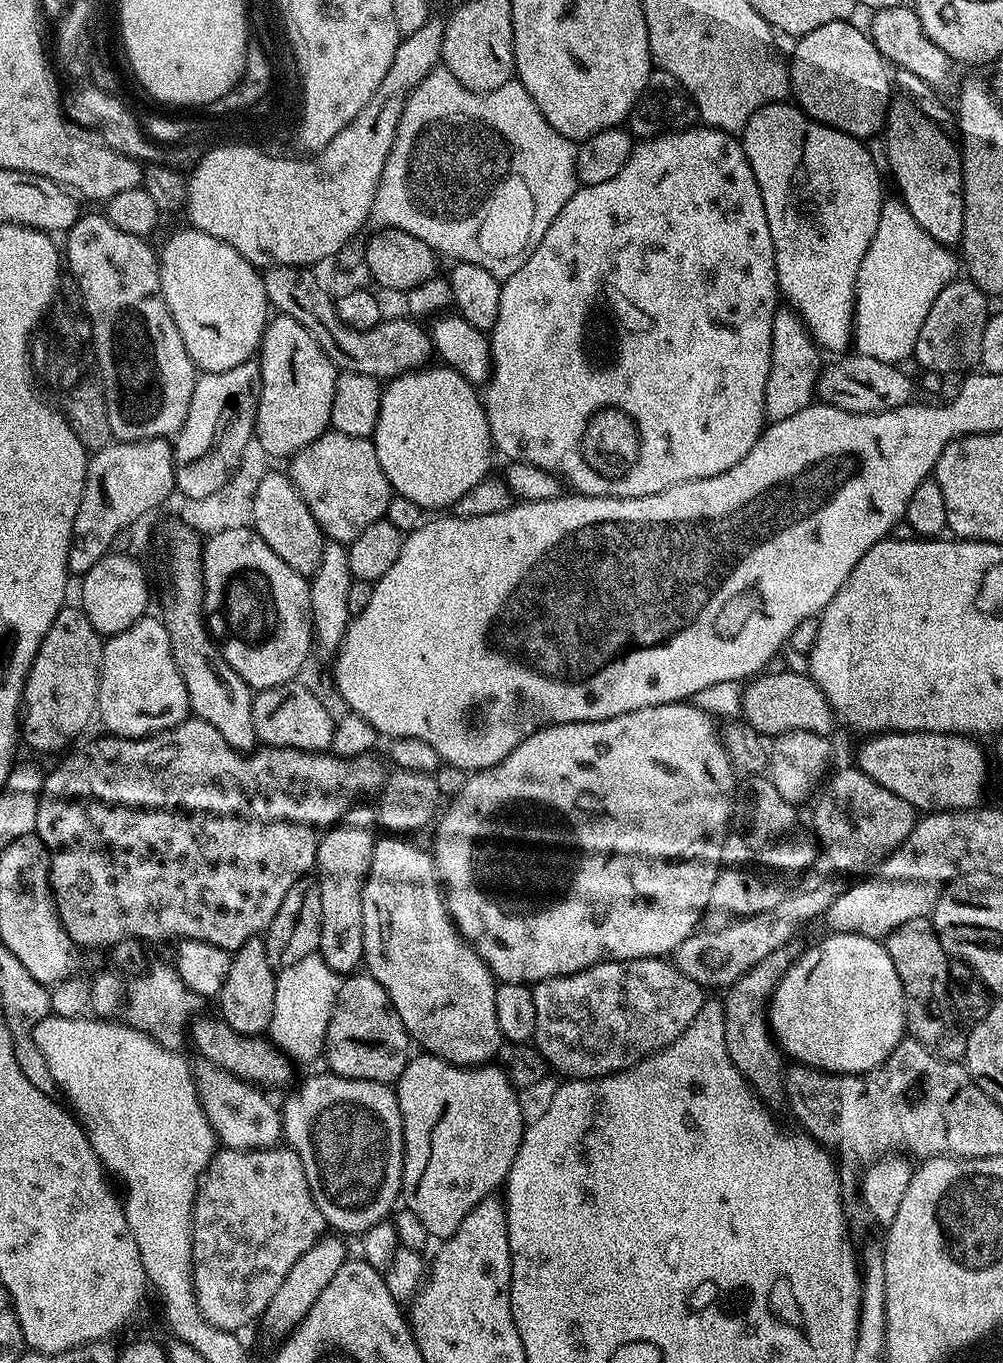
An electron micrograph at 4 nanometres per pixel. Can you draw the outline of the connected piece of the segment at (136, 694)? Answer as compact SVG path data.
M145 614L126 630L104 640L96 707L98 720L113 736L153 736L189 719L186 682L182 682L178 666L174 666L170 634L166 634L163 619Z

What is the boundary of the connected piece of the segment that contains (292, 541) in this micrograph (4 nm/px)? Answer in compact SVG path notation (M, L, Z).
M268 470L258 483L253 496L251 527L256 529L262 542L266 542L270 550L274 550L274 554L278 554L278 558L282 558L282 562L290 566L290 570L306 578L318 570L326 537L314 514L310 514L306 502L292 485L292 480L283 471Z

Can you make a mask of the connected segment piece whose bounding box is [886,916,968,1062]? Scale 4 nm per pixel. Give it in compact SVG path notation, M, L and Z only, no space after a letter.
M923 916L902 922L902 926L898 926L887 936L886 947L890 962L894 962L894 970L898 970L898 978L902 982L907 1035L918 1041L926 1052L934 1053L939 1060L963 1061L964 1052L968 1048L968 1032L952 1011L950 979L948 980L950 957L942 946L931 919Z

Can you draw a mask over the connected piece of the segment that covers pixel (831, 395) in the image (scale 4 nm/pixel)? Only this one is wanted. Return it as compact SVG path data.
M844 354L833 360L836 361L829 368L828 365L821 367L820 377L816 383L816 396L823 403L858 414L885 412L901 408L903 404L913 403L914 380L906 376L903 368L859 354Z

